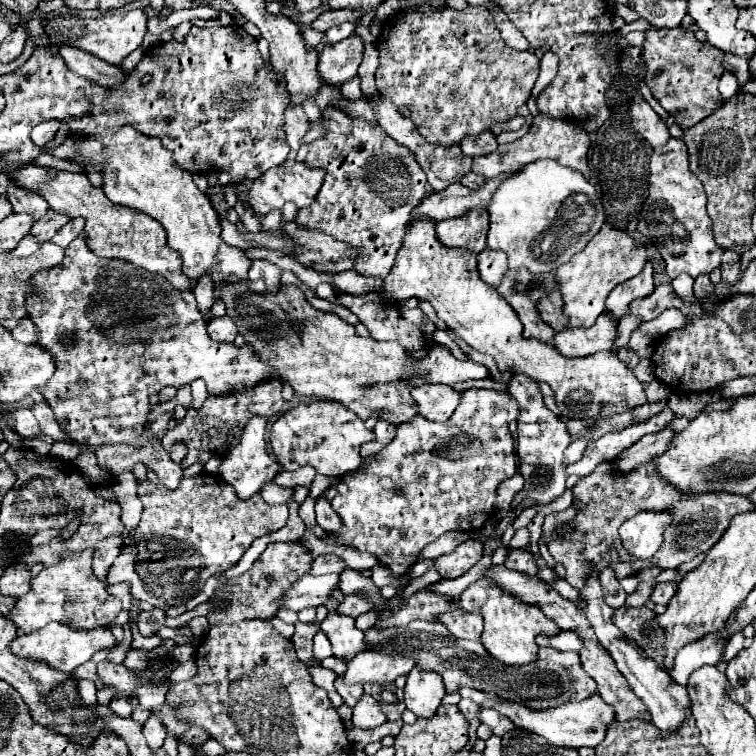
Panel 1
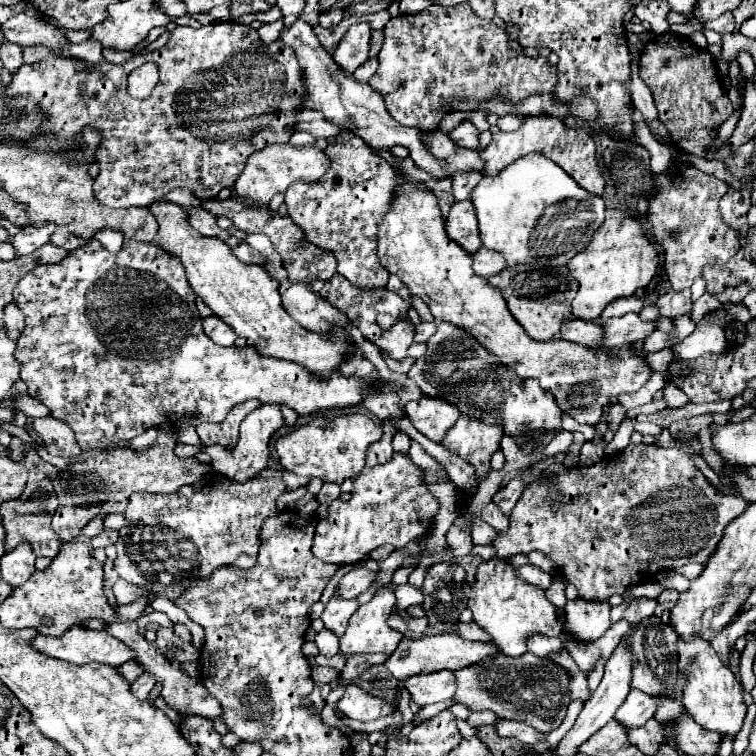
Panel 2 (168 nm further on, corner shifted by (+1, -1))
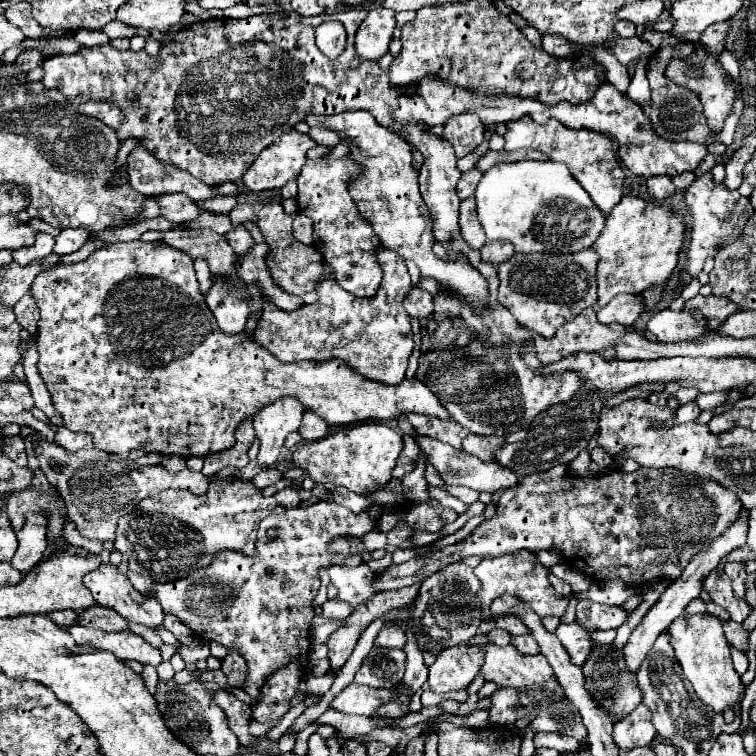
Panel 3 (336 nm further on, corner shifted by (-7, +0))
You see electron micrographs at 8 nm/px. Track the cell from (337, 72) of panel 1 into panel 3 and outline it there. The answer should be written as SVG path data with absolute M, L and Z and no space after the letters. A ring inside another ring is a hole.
M387 8L369 10L367 18L357 30L355 52L361 60L379 60L393 38L395 28L395 12Z

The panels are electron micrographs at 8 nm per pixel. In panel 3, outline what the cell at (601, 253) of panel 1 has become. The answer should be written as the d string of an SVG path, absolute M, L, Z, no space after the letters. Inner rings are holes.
M623 196L621 202L609 212L601 236L591 246L593 252L599 254L597 304L605 306L613 296L621 292L641 294L643 290L665 282L677 264L683 232L685 232L683 220L679 216L673 216L669 208L649 204L637 196Z

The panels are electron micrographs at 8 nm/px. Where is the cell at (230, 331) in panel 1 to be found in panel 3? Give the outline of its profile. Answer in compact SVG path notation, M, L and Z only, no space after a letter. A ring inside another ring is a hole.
M213 282L211 290L205 296L205 302L207 302L209 310L215 314L215 320L219 324L221 332L241 334L245 330L245 324L249 318L249 306L245 306L245 300L241 298L241 294L237 294L237 290L233 290L233 286L225 286L225 282Z

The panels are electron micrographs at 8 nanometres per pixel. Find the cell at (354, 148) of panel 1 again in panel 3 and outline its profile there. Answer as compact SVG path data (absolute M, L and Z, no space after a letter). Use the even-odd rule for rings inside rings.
M315 158L307 160L297 178L297 204L299 212L313 220L313 246L321 252L323 260L333 266L337 284L351 294L365 298L373 296L383 280L383 270L377 260L379 240L357 210L355 200L349 196L349 184L361 174L363 166L353 158Z

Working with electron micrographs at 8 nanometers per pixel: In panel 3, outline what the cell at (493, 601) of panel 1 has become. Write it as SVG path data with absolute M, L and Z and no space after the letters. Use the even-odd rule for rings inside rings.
M521 550L521 554L507 554L505 558L483 558L481 564L475 568L475 576L481 580L483 588L479 590L479 598L481 598L481 606L479 606L479 614L483 620L491 620L491 602L509 592L515 594L519 598L519 602L523 602L527 608L531 608L537 616L557 616L561 618L565 614L567 608L567 598L557 594L553 590L553 586L547 580L549 568L541 566L535 554L529 554L525 550Z

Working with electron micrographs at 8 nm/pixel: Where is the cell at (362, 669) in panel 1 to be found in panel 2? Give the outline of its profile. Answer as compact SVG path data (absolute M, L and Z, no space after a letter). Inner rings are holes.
M431 635L431 637L419 637L419 639L403 637L395 653L385 661L385 667L391 671L391 675L395 675L397 681L405 681L409 675L419 675L419 673L433 673L433 671L443 671L443 669L457 671L461 667L469 667L497 653L499 651L497 647L493 647L493 641L475 643L475 641L465 641L459 635Z

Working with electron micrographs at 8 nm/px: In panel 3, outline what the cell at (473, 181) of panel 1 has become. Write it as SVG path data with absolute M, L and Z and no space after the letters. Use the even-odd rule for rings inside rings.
M469 170L469 172L463 172L463 176L459 178L459 184L457 184L457 190L459 190L459 198L461 200L465 200L465 198L469 198L469 196L473 196L473 192L475 192L475 186L477 186L477 182L481 180L481 172L479 170Z

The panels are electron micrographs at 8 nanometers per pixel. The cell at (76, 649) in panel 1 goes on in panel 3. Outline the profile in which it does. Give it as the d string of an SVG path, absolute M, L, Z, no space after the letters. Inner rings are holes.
M69 626L67 632L75 638L79 646L89 644L93 650L111 652L121 660L137 660L151 666L157 666L161 662L159 650L133 632L103 632L85 626Z

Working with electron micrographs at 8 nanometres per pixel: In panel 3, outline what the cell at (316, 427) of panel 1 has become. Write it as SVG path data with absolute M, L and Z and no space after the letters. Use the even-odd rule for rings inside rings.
M365 422L335 430L319 440L307 442L293 452L293 464L303 468L317 484L333 482L351 492L363 494L385 486L391 480L391 470L403 450L403 436L383 422Z

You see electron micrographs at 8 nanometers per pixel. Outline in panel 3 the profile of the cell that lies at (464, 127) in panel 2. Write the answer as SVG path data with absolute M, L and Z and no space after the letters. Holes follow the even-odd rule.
M459 114L457 118L449 118L443 130L443 138L451 142L457 158L473 152L483 140L485 126L477 118L477 114Z

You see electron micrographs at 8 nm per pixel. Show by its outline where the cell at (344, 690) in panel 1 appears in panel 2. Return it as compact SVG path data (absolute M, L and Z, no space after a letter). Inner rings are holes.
M362 653L353 655L353 657L347 659L345 667L341 669L341 677L353 682L361 673L367 673L371 667L383 665L389 656L385 653Z

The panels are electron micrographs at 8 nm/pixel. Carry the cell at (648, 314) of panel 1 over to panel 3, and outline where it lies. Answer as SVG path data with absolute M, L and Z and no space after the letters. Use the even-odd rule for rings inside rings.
M697 294L695 298L685 302L685 310L687 312L701 312L707 318L707 324L721 322L721 318L725 318L725 314L731 314L737 308L739 306L735 306L727 298L719 298L719 296L713 296L713 294L711 296Z

